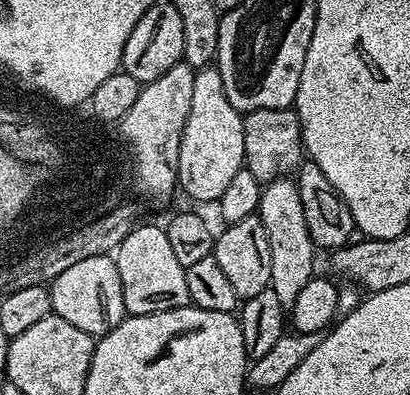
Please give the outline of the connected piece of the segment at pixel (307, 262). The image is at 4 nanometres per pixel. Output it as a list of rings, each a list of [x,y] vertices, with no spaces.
[[[284,176],[277,181],[265,182],[256,215],[268,231],[268,252],[272,259],[270,289],[276,291],[276,299],[280,299],[282,306],[288,307],[296,303],[296,295],[300,295],[301,288],[316,276],[316,246],[312,235],[308,235],[308,223],[304,219],[304,203],[300,203],[297,180]]]

